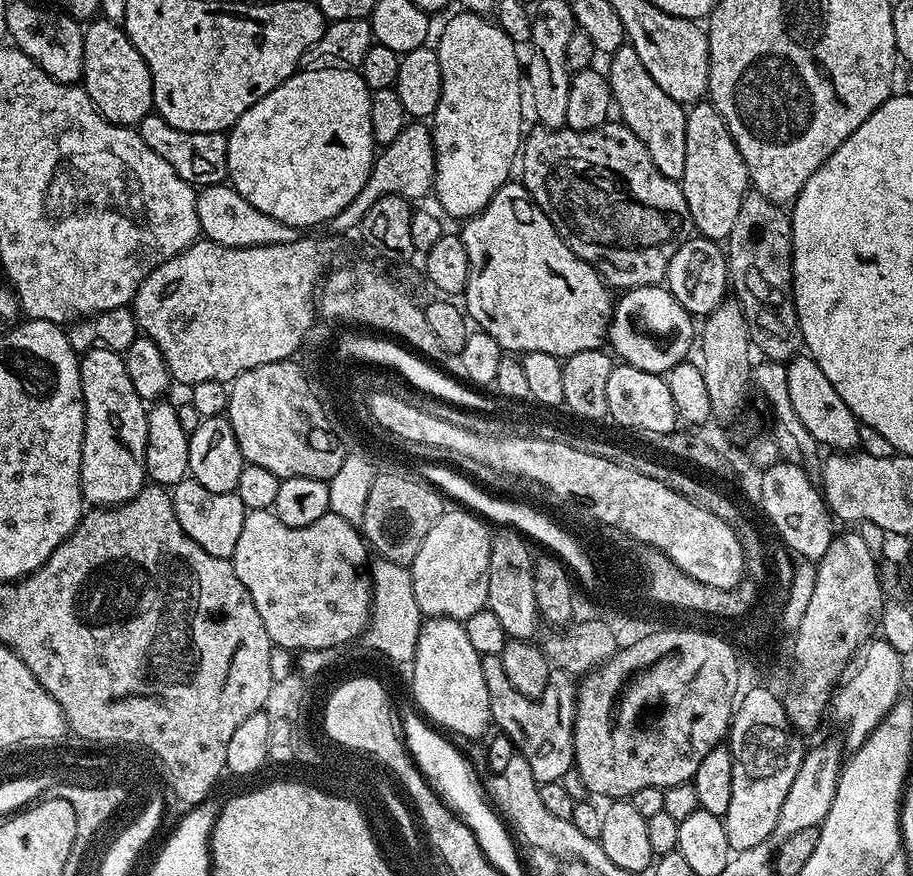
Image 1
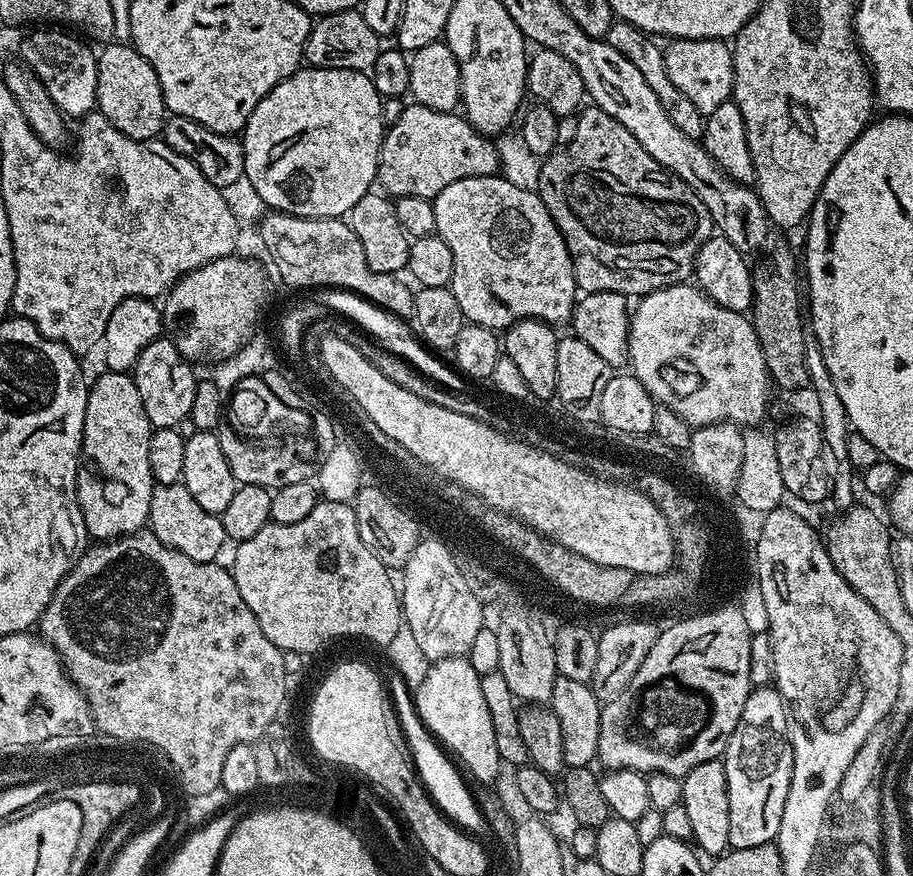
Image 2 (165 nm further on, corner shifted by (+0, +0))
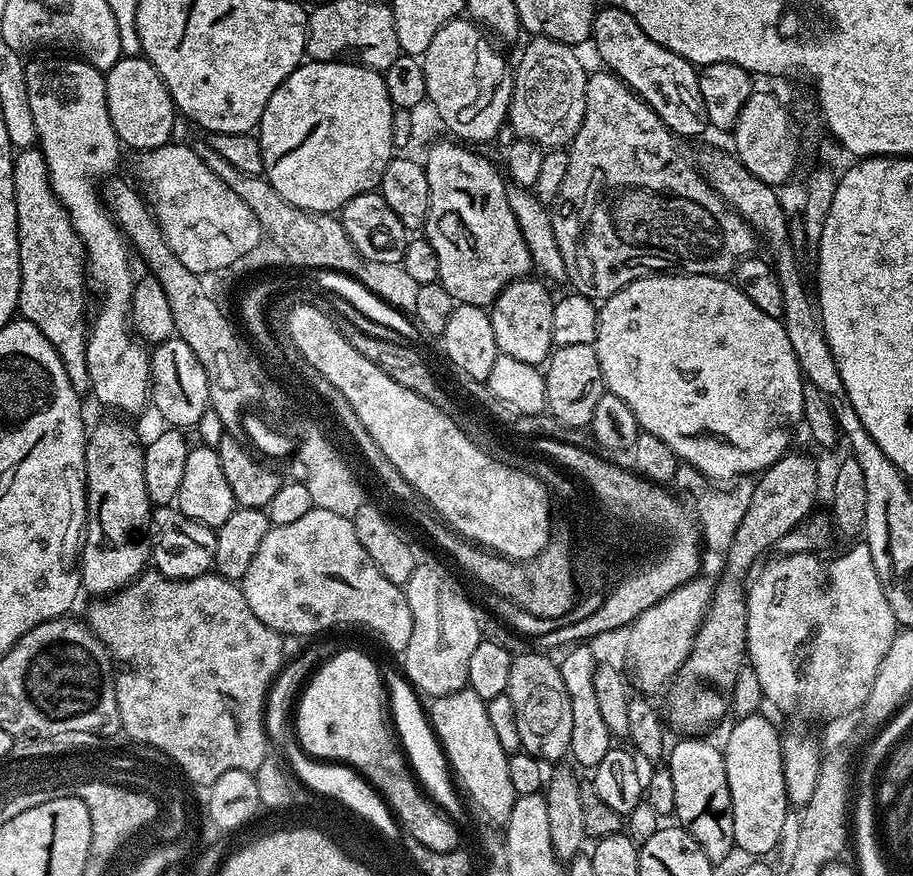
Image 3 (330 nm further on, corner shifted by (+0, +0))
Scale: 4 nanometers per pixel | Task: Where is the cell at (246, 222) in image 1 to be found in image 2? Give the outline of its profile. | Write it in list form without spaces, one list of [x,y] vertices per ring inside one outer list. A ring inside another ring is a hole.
[[[415,102],[405,103],[402,114],[398,114],[398,122],[387,125],[384,133],[376,171],[379,187],[392,198],[417,196],[435,201],[436,196],[442,194],[446,186],[450,186],[450,182],[458,182],[462,178],[494,176],[501,171],[500,152],[492,140],[495,139],[491,135],[480,132],[468,119],[455,111],[439,112]]]

